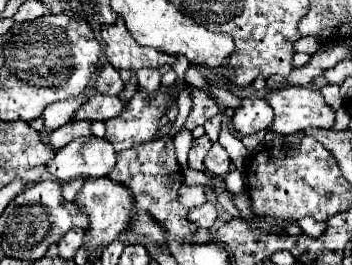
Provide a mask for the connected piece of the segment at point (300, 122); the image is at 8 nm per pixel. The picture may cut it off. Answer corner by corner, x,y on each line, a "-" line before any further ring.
285,86
279,90
269,90
265,100
275,112
269,128
275,134
289,136
309,126
329,128
335,122
333,108
325,104
319,90
309,86

